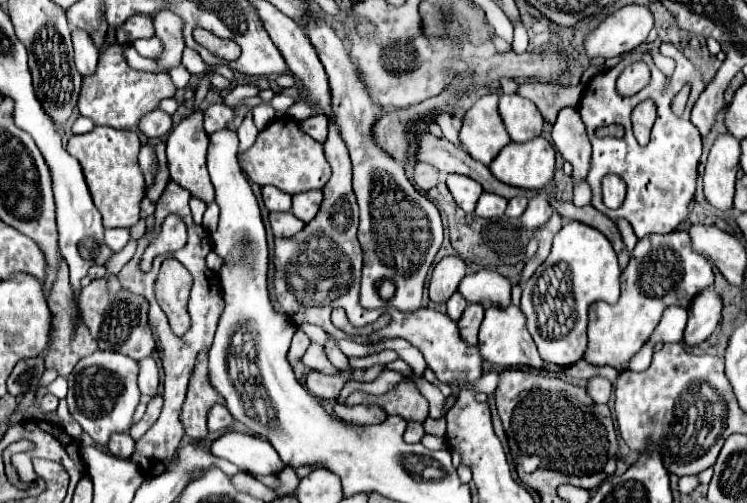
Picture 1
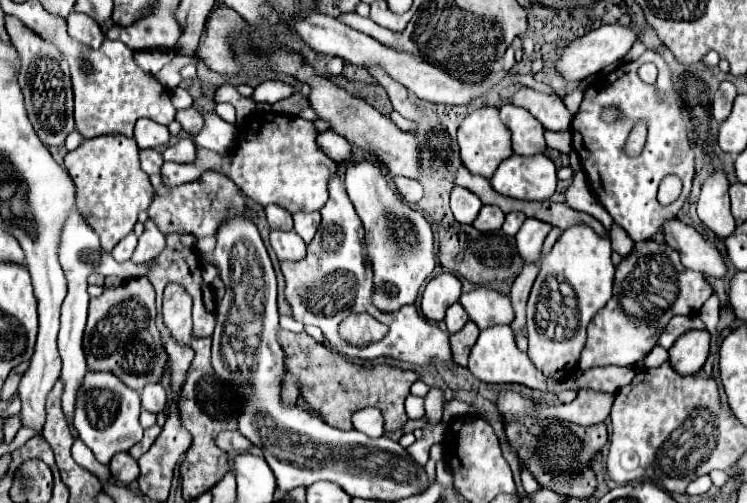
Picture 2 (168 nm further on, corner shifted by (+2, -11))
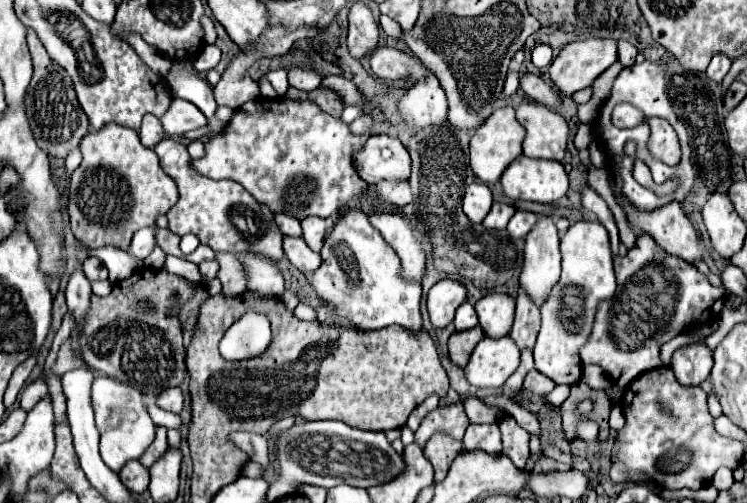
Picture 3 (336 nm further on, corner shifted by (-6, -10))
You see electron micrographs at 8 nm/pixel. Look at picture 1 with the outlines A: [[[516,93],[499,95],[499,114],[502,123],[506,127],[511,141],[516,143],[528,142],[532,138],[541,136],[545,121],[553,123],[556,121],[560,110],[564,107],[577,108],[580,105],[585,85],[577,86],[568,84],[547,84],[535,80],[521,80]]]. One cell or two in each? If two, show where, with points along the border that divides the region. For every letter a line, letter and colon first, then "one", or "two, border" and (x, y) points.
A: two, border (516, 93), (528, 98), (537, 107), (545, 120)

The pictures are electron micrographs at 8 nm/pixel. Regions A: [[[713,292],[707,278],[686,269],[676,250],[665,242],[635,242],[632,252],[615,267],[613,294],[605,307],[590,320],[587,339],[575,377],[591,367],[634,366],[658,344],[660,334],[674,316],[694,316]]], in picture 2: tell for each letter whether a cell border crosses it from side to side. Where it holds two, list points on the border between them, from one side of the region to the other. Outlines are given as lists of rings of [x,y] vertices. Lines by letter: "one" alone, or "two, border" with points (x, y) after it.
A: one

